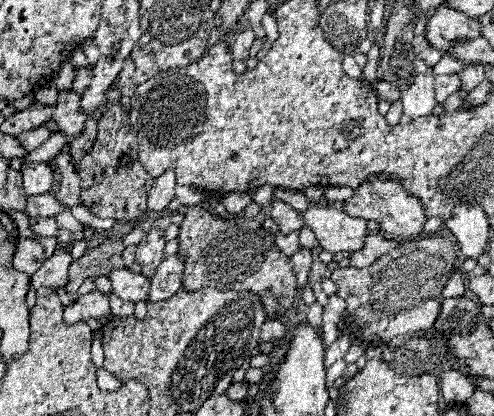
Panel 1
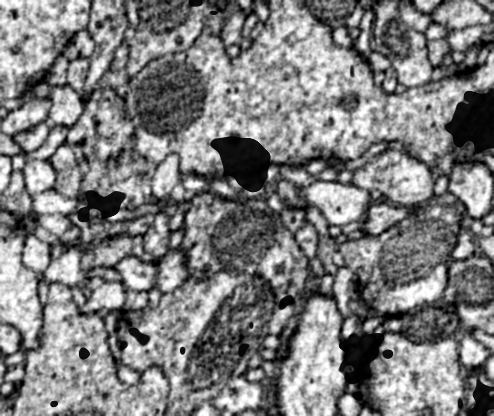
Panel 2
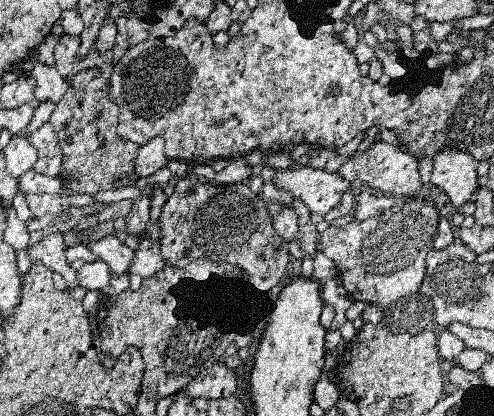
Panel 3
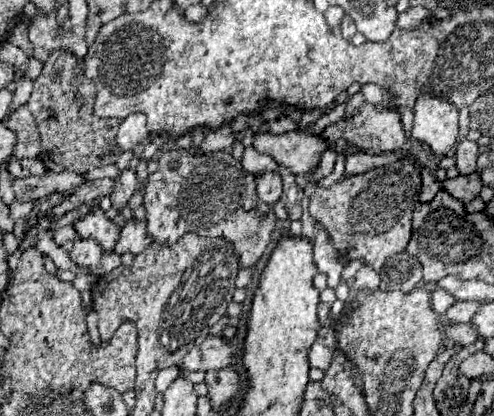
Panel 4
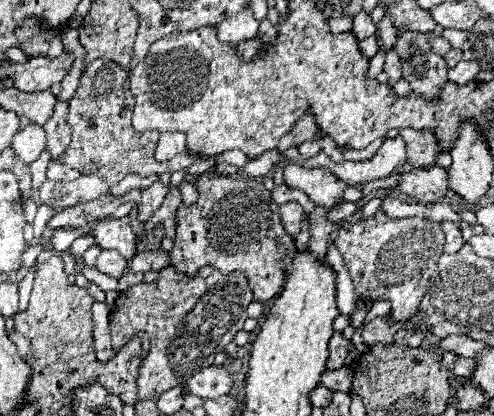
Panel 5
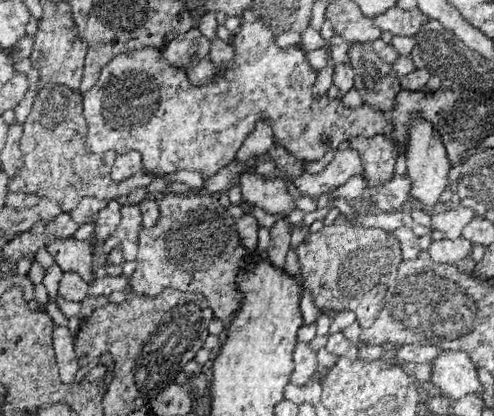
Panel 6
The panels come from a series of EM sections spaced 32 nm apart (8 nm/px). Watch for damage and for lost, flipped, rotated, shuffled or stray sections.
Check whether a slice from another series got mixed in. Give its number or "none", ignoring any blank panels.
none

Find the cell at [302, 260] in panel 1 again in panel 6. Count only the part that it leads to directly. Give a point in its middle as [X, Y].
[248, 226]

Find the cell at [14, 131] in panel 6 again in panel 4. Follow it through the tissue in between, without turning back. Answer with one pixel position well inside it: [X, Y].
[27, 132]

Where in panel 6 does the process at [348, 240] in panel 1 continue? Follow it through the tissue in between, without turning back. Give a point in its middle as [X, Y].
[272, 196]

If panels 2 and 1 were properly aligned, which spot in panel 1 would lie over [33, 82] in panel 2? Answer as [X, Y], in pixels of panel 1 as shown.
[38, 83]

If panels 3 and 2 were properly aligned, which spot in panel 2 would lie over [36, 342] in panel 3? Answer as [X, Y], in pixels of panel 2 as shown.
[57, 361]

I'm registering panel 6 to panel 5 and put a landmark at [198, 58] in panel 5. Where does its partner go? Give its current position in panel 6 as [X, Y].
[150, 78]

